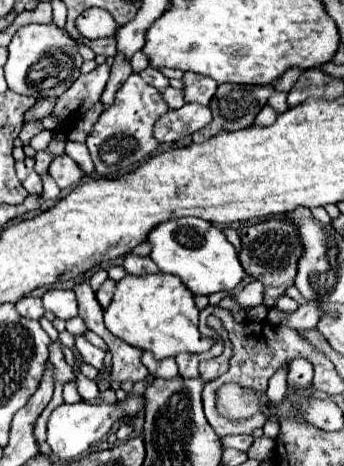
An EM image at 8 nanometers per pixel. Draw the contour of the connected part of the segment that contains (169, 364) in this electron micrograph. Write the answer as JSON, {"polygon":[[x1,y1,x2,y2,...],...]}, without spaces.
{"polygon":[[150,352,142,354,142,364,148,368,148,372,154,378,176,378,178,376,178,366,174,362,174,358,166,358,166,360,156,360]]}

